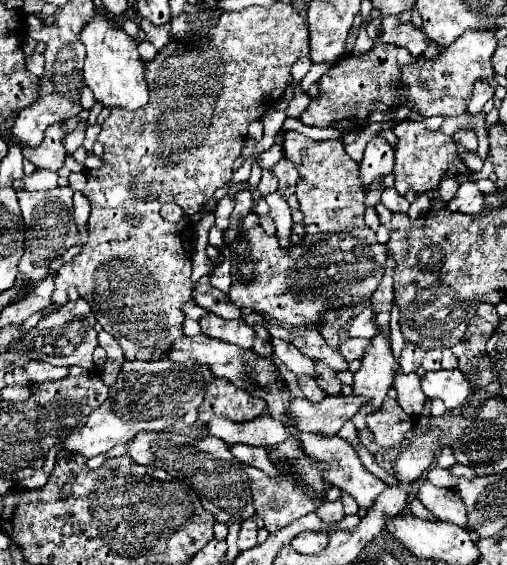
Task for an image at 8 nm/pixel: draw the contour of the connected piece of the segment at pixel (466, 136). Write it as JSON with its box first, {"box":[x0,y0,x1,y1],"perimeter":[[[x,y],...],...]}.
{"box":[452,129,478,153],"perimeter":[[[458,129],[452,137],[454,137],[454,139],[456,139],[456,143],[460,143],[466,151],[472,151],[472,153],[476,151],[478,139],[476,139],[474,131],[470,131],[470,129]]]}

